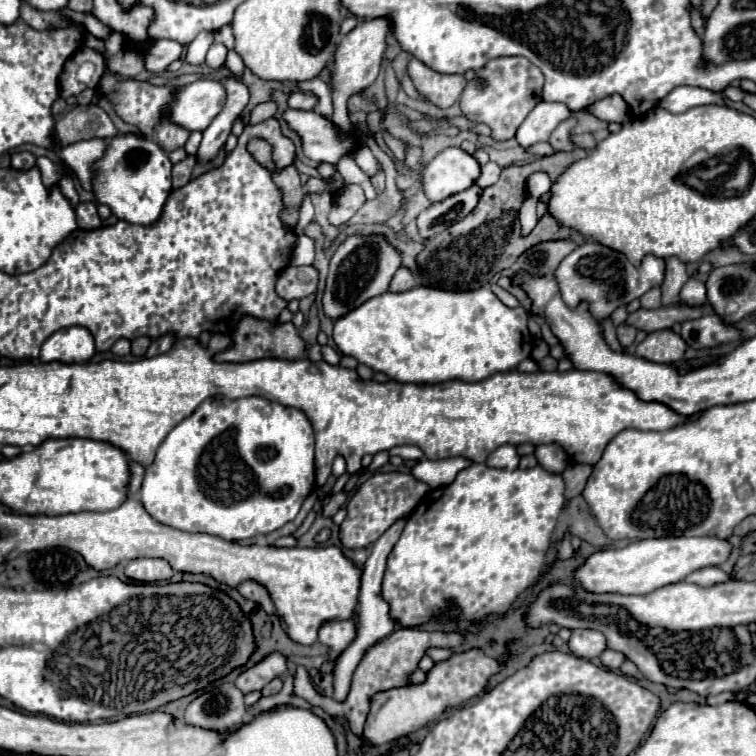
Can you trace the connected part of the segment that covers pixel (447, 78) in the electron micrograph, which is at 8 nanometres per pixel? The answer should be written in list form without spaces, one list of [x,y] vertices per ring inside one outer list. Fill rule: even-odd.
[[[413,58],[407,68],[417,92],[437,108],[449,108],[455,104],[467,84],[463,74],[439,74],[425,66],[421,60]]]

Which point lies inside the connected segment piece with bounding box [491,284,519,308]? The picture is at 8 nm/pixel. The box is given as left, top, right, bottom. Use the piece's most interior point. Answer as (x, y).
(508, 299)

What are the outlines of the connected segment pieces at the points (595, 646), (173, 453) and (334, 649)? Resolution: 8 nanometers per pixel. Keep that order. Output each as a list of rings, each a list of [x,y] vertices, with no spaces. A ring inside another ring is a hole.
[[[573,630],[567,644],[575,656],[585,660],[597,658],[607,648],[603,634],[597,630]]]
[[[259,396],[237,398],[237,400],[227,400],[227,398],[213,400],[211,398],[211,400],[205,400],[189,418],[185,418],[181,424],[177,424],[167,434],[167,438],[163,440],[163,444],[157,450],[155,462],[145,468],[143,484],[141,484],[139,492],[137,492],[137,498],[139,498],[139,502],[143,502],[143,508],[157,522],[161,522],[165,526],[171,526],[171,528],[177,528],[177,530],[183,530],[183,532],[205,532],[205,534],[211,534],[211,536],[219,536],[223,540],[245,540],[245,538],[253,538],[253,536],[259,536],[259,534],[263,536],[263,534],[275,532],[281,526],[285,526],[287,522],[291,522],[297,516],[297,512],[301,510],[303,500],[313,492],[313,488],[315,488],[313,446],[315,446],[315,440],[313,440],[311,422],[297,408],[289,408],[289,406],[283,406],[283,404],[259,398]]]
[[[335,620],[327,622],[319,630],[319,642],[329,648],[329,660],[335,660],[355,638],[355,622],[353,620]]]

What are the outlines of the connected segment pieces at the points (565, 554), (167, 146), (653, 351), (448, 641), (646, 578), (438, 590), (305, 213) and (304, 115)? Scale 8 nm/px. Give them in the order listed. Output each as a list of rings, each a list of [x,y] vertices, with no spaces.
[[[567,532],[565,534],[557,552],[557,559],[565,560],[570,558],[574,554],[574,549],[571,544],[571,534]]]
[[[163,120],[159,130],[157,130],[157,142],[167,154],[177,150],[177,148],[183,148],[187,142],[187,136],[189,136],[189,132],[185,128],[175,126],[169,120]]]
[[[659,330],[647,334],[647,338],[635,348],[635,356],[655,364],[673,364],[685,356],[687,344],[673,330]]]
[[[399,628],[393,634],[389,634],[387,638],[383,638],[381,642],[377,642],[375,646],[371,646],[363,660],[359,662],[355,674],[353,674],[353,684],[351,684],[351,692],[347,696],[345,702],[335,702],[325,698],[323,694],[317,694],[317,690],[311,684],[309,673],[303,666],[297,668],[295,672],[295,696],[307,700],[311,706],[321,708],[323,712],[327,712],[329,716],[333,716],[333,712],[337,712],[337,716],[347,718],[351,732],[361,738],[363,736],[363,726],[367,720],[367,710],[371,706],[371,698],[377,692],[395,688],[395,686],[409,686],[411,684],[411,674],[417,670],[421,658],[425,656],[425,652],[429,648],[455,648],[459,644],[465,642],[465,634],[463,632],[425,632],[419,628]]]
[[[653,538],[637,540],[625,548],[605,548],[589,556],[589,560],[575,570],[575,580],[589,592],[615,592],[615,594],[649,594],[651,590],[667,584],[681,582],[687,574],[723,564],[731,554],[731,542],[723,538]]]
[[[471,464],[469,468],[465,468],[453,484],[437,488],[433,492],[429,492],[421,504],[413,510],[413,514],[407,518],[407,524],[403,528],[403,534],[399,538],[399,542],[393,546],[389,558],[387,558],[387,572],[383,578],[383,598],[387,598],[389,606],[391,606],[391,616],[393,620],[399,620],[403,626],[419,626],[431,618],[435,618],[439,612],[443,612],[447,608],[447,604],[457,604],[461,608],[461,620],[459,626],[463,630],[477,630],[477,626],[473,626],[473,620],[481,620],[483,616],[493,616],[493,614],[503,614],[517,598],[517,594],[521,594],[527,586],[533,584],[533,580],[539,576],[539,572],[545,566],[545,552],[551,540],[551,532],[555,528],[555,522],[559,518],[559,512],[563,508],[563,478],[561,476],[553,476],[547,470],[543,470],[541,466],[529,468],[529,470],[497,470],[497,468],[487,468],[485,464]]]
[[[307,194],[303,200],[298,222],[295,226],[294,232],[296,235],[304,233],[307,226],[312,222],[315,210],[310,199],[310,194]]]
[[[285,110],[281,120],[299,134],[303,154],[315,162],[337,164],[341,156],[355,154],[355,144],[351,138],[341,138],[331,120],[325,120],[317,112],[305,110]]]

